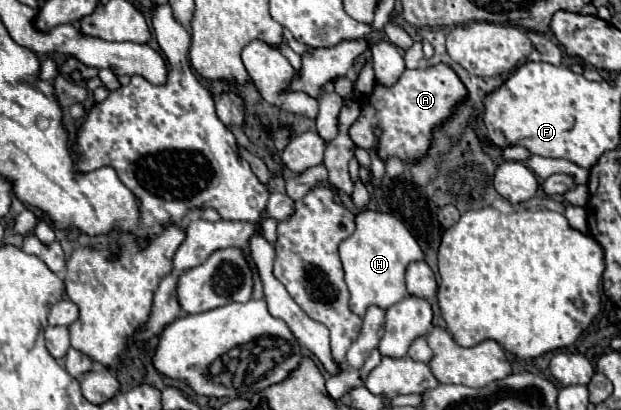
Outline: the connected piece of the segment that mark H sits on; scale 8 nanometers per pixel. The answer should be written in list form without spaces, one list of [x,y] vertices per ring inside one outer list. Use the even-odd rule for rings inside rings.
[[[364,210],[356,216],[354,234],[340,244],[340,260],[344,266],[344,282],[350,292],[350,310],[364,318],[368,306],[388,310],[392,304],[408,296],[404,284],[406,266],[410,262],[424,260],[424,254],[414,236],[398,218],[382,212]]]

